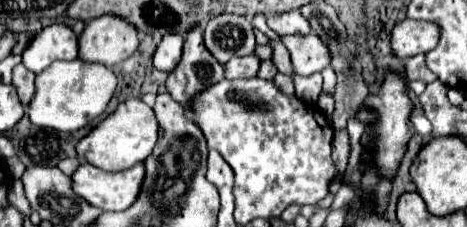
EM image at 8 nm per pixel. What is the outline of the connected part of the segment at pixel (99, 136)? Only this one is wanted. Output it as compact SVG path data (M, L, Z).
M130 98L118 104L118 108L112 114L108 114L76 144L76 154L80 160L100 170L120 172L132 168L138 162L144 162L152 152L156 140L158 140L158 124L154 118L154 110L146 106L140 98Z

